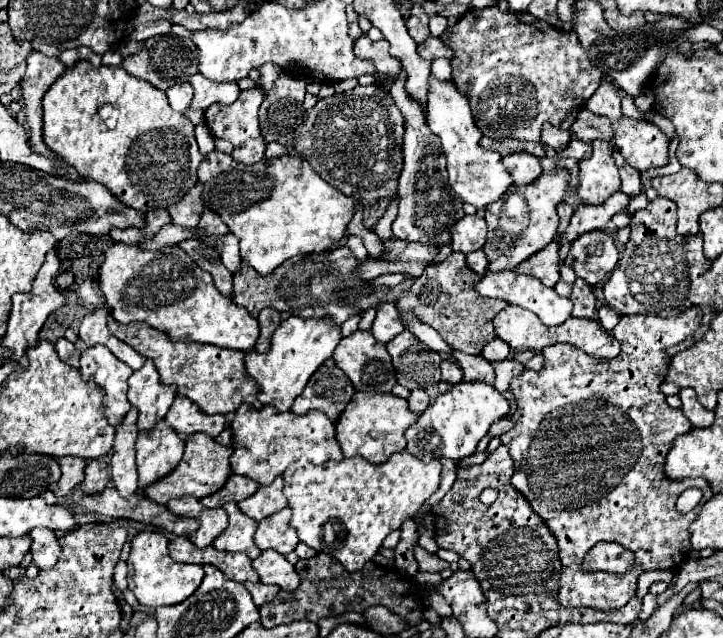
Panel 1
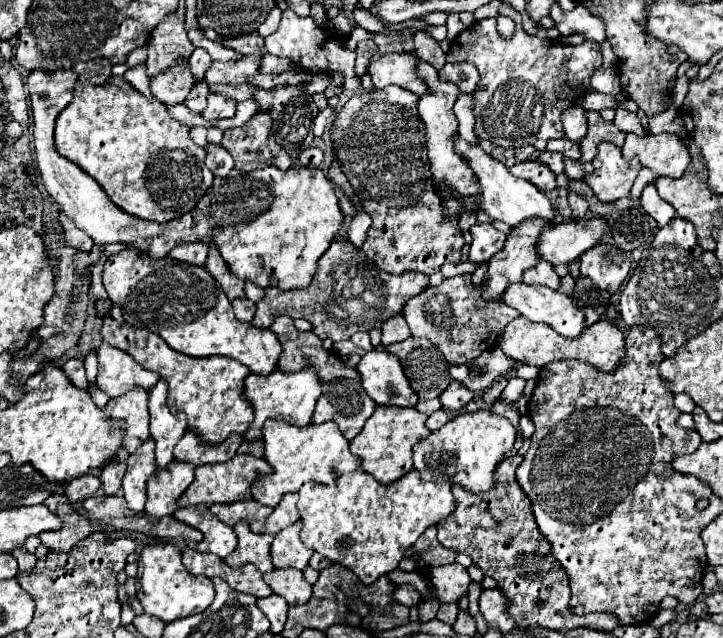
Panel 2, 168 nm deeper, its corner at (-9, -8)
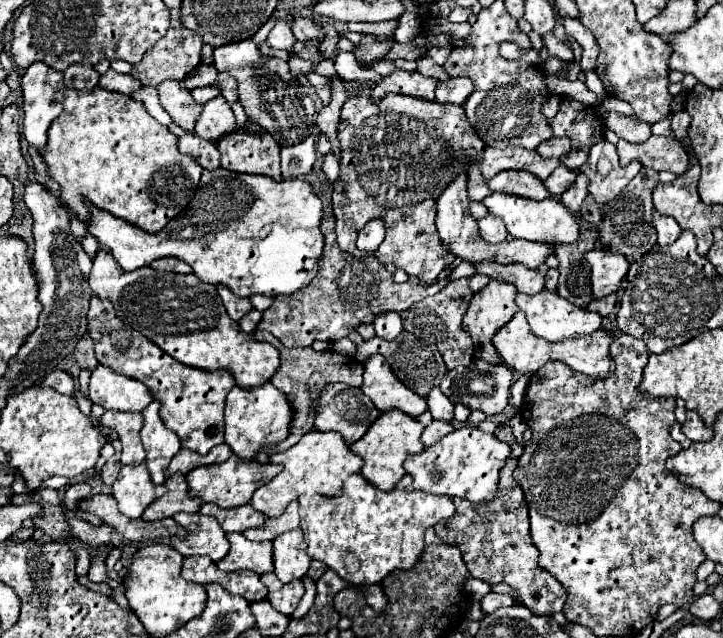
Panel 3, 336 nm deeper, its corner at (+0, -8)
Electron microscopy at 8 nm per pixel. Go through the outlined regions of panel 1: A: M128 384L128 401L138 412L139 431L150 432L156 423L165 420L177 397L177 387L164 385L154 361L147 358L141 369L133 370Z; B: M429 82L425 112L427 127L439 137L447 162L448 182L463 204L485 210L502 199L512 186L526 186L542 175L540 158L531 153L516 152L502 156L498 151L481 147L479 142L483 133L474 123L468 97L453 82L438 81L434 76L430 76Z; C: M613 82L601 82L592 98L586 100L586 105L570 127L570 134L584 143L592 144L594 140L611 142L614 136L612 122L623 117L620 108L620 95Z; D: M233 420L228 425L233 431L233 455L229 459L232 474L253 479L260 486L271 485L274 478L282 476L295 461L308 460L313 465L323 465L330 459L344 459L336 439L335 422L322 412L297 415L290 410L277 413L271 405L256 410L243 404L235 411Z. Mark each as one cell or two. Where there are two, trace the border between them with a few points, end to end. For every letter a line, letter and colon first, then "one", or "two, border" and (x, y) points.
A: one
B: two, border (503, 156), (501, 163), (509, 172), (515, 184)
C: two, border (584, 109), (588, 109), (598, 115), (603, 115), (612, 121)
D: one

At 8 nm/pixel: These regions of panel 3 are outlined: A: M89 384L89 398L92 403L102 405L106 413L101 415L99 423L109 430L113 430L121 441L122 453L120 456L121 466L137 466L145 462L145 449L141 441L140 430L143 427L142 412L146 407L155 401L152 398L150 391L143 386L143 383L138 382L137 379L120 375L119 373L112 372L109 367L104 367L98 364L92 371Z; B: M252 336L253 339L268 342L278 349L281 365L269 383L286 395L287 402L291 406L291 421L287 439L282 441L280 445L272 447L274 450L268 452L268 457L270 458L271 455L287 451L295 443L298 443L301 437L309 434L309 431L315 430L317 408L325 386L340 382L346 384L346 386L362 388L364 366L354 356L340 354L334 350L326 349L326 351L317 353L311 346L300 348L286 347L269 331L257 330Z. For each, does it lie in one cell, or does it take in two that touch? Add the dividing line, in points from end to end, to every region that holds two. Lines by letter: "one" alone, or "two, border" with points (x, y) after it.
A: two, border (105, 411), (118, 410), (140, 414)
B: one

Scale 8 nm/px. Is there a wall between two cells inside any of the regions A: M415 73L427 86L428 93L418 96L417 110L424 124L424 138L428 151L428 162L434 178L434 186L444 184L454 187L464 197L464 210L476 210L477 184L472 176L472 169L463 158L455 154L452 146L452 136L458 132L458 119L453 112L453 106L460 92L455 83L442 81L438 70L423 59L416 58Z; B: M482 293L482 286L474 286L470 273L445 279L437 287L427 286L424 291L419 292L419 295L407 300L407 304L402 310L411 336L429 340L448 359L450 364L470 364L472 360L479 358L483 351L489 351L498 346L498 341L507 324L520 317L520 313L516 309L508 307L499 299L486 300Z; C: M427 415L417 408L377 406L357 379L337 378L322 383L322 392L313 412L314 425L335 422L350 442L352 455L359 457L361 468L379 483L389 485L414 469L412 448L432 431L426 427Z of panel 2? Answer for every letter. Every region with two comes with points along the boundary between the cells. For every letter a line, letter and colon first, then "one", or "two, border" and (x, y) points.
A: one
B: one
C: two, border (377, 406), (363, 423), (357, 434), (349, 441)

